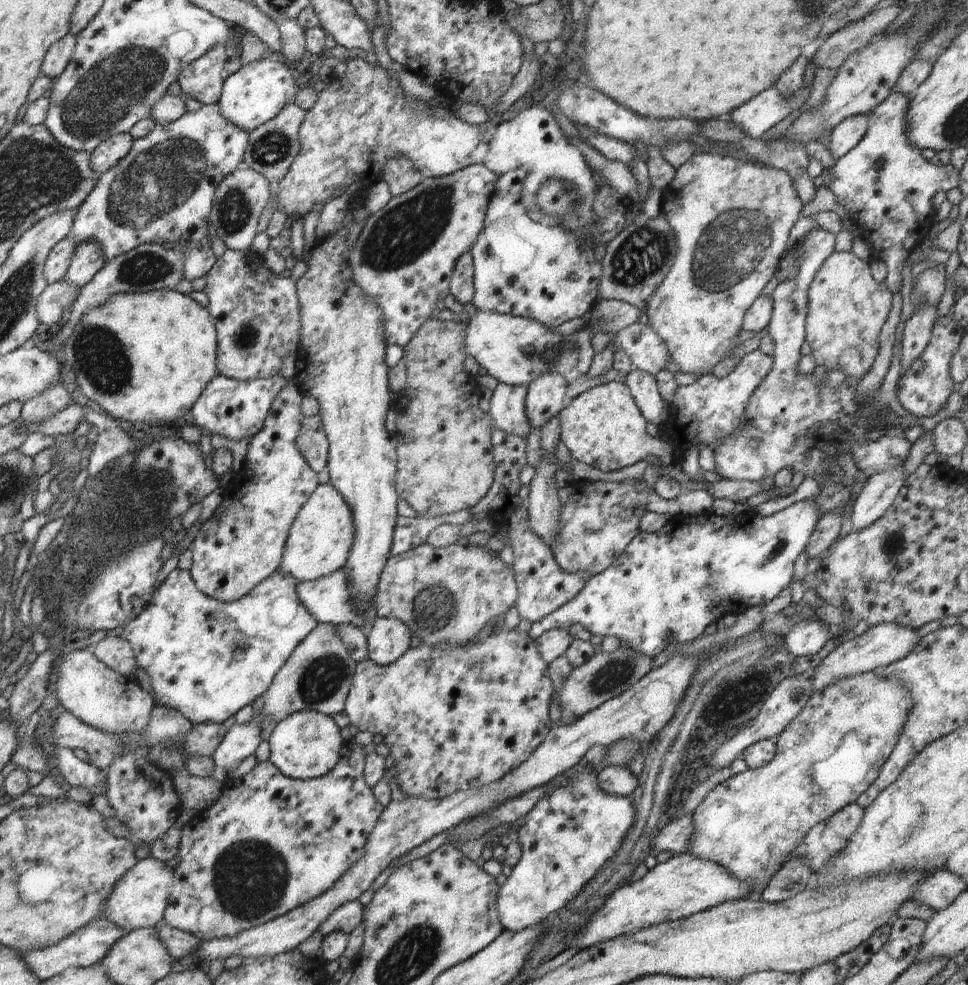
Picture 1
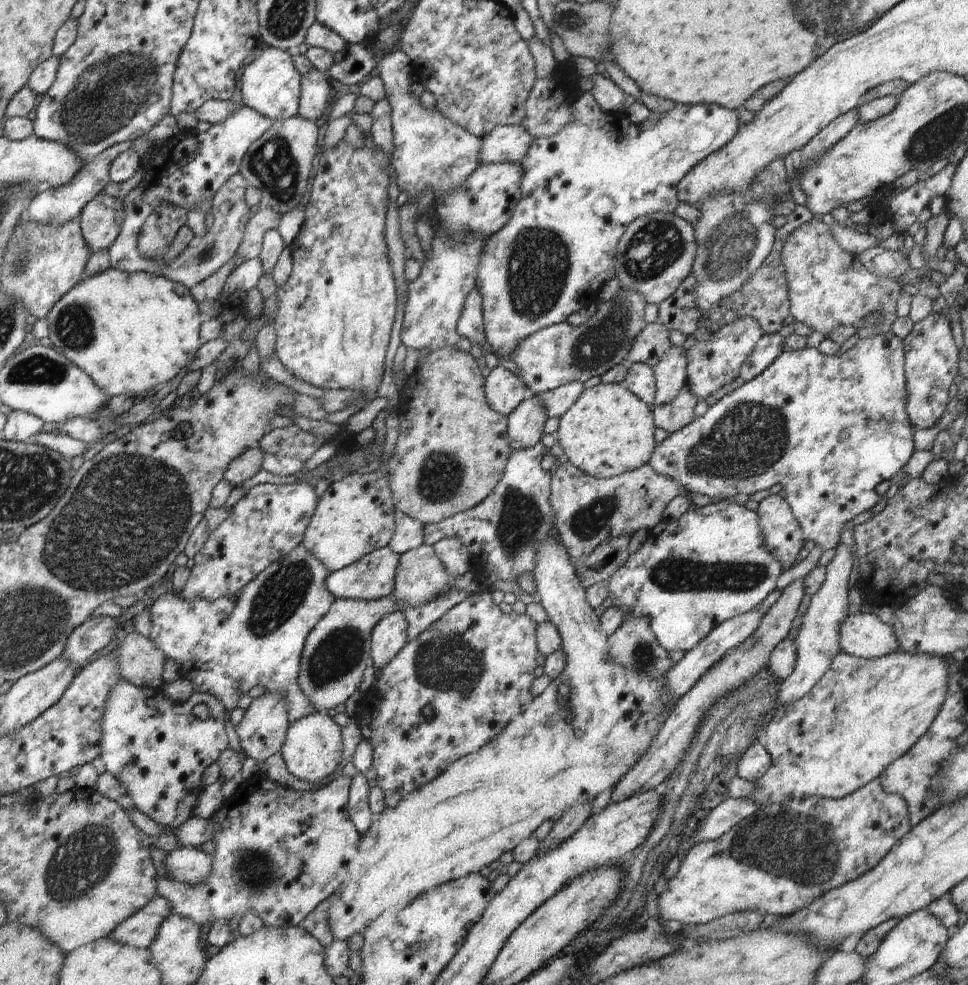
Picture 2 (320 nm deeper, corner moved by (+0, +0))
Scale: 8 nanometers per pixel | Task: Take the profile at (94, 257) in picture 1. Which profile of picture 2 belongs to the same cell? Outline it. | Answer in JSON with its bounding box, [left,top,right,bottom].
[78,193,124,253]

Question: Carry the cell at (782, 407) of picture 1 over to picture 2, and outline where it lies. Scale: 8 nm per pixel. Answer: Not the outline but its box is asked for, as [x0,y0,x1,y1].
[647,331,915,552]

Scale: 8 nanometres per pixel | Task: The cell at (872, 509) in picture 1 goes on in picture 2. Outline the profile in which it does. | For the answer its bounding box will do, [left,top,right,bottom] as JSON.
[778,543,852,705]

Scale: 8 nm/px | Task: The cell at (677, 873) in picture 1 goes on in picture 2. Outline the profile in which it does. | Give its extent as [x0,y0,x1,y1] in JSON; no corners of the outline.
[658,779,912,926]

